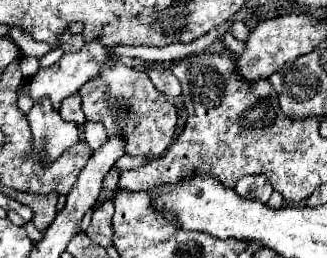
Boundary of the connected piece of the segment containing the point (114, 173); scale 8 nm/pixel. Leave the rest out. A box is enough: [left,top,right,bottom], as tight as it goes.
[97,170,119,206]

